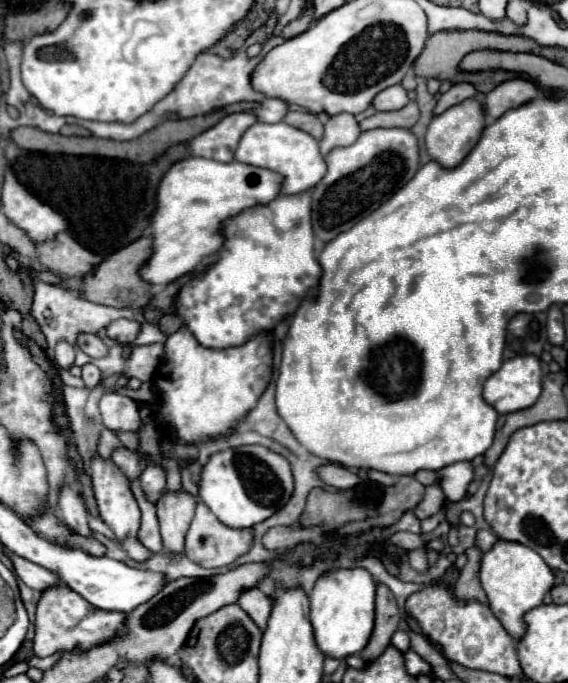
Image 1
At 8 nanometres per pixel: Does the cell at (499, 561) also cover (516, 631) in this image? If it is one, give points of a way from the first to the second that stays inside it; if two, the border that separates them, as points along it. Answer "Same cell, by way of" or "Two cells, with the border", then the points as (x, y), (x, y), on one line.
Same cell, by way of (512, 615)

